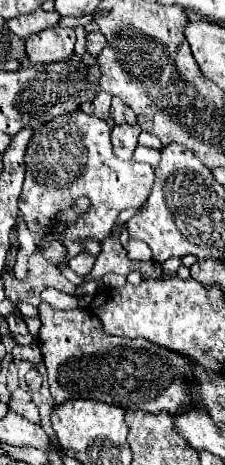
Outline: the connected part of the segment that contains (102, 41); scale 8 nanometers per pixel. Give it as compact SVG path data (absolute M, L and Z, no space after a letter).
M97 31L97 33L89 33L89 35L87 35L87 47L85 47L85 49L87 49L91 55L97 57L97 55L103 51L105 45L107 45L107 39L105 39L103 33Z

